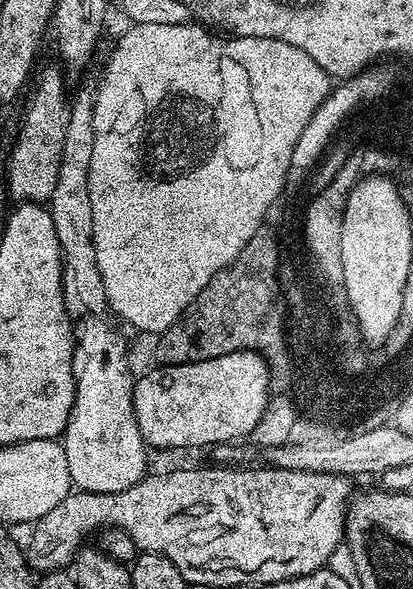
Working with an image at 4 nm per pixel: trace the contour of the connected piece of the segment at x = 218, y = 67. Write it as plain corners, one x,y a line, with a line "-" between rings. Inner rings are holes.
192,21
183,24
139,23
128,28
130,30
118,40
113,50
105,75
97,86
97,99
93,105
94,144
89,165
93,243
108,309
116,317
118,314
127,325
157,336
181,317
195,296
203,292
207,283
224,266
233,263
230,258
225,258
225,250
233,250
233,242
237,242
241,234
249,234
249,226
257,226
259,211
265,210
267,196
271,196
276,186
281,184
283,163
291,162
292,152
303,130
328,98
331,79
319,64
315,64
315,60
311,60
311,56
307,56
307,52
291,48
291,44
283,44
279,40
214,36
204,25

